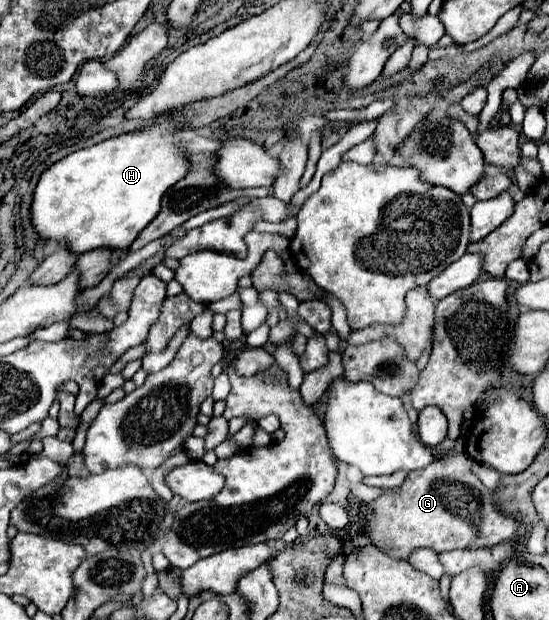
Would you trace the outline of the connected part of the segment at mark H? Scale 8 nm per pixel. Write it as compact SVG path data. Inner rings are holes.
M164 121L154 125L148 131L126 133L112 137L88 149L70 153L68 157L50 165L38 179L38 185L32 193L30 205L30 223L42 241L66 243L72 255L80 255L94 249L110 251L128 251L138 233L156 217L160 209L160 199L168 187L180 181L186 175L188 159L184 149L174 139L176 123Z

